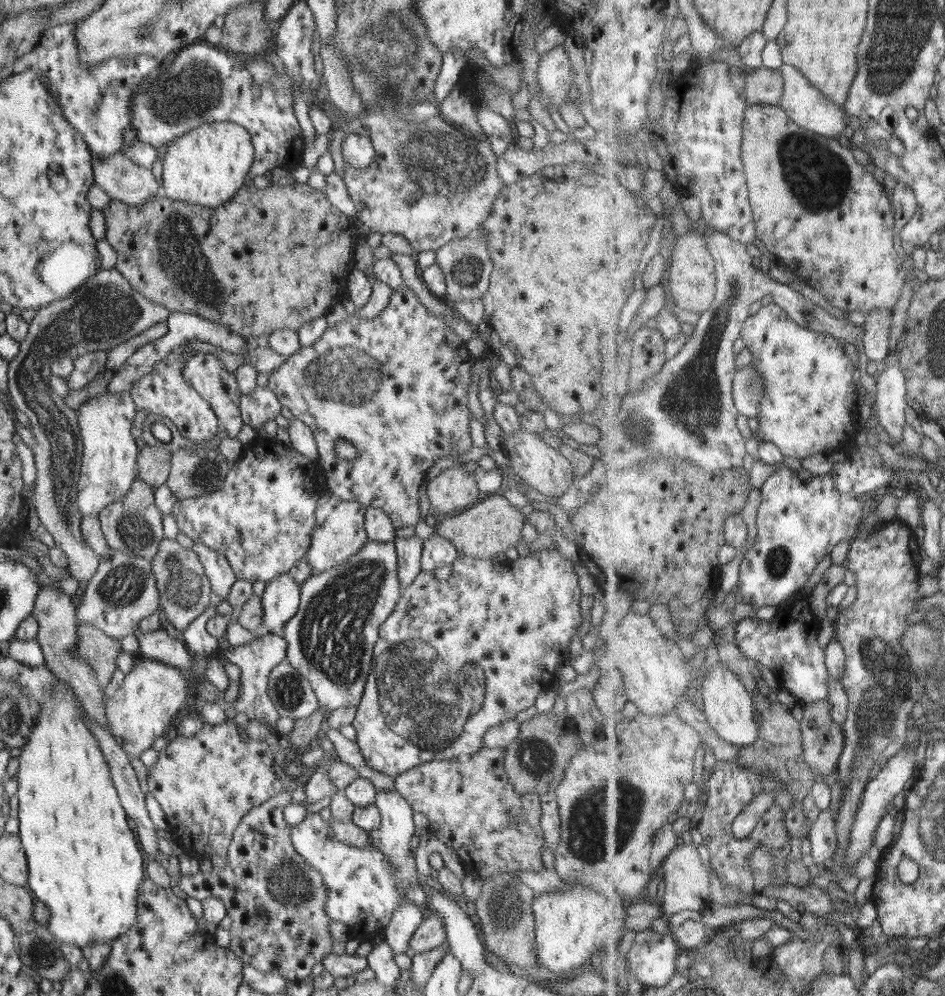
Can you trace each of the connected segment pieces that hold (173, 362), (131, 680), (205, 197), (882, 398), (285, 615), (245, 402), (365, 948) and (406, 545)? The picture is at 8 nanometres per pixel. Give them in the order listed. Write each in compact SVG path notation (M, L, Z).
M179 349L170 352L166 360L154 366L154 370L134 382L129 391L137 410L142 410L146 415L157 415L165 420L172 421L180 432L182 438L186 437L189 444L198 444L203 440L212 438L218 431L218 420L210 404L188 384L182 376L187 360L180 356Z
M143 658L126 674L122 685L110 691L105 702L109 732L129 758L140 758L140 754L154 744L154 738L162 735L172 716L176 716L186 698L190 698L188 694L194 685L193 679L178 668Z
M232 121L203 124L168 144L164 159L160 162L161 193L195 206L220 206L249 181L254 151L251 136L243 126Z
M892 352L884 372L878 376L878 408L881 424L898 446L907 426L915 418L909 400L908 376L898 352Z
M289 571L277 574L266 583L261 596L262 623L267 626L269 633L282 634L284 624L298 612L300 587Z
M264 386L254 387L250 394L242 393L239 410L243 424L258 429L267 420L275 420L280 414L282 404L278 402L276 393Z
M351 936L346 942L344 954L330 954L324 958L324 969L331 974L333 978L344 978L354 976L369 967L366 958L372 952L374 944L365 941L360 942Z
M416 535L412 537L395 537L397 552L397 568L402 590L410 586L414 579L421 573L421 552L423 540Z

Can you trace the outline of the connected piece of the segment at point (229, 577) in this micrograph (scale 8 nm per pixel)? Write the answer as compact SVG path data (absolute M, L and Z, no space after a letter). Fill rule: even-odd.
M193 543L193 551L199 556L199 561L203 564L214 597L226 600L232 584L237 580L226 556L202 543Z

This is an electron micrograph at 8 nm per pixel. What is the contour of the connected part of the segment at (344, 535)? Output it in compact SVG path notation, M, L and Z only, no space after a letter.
M322 492L315 508L315 523L311 543L305 554L311 576L322 574L339 564L344 564L354 552L360 550L368 541L365 531L365 510L367 506L356 501L342 500L336 495Z

